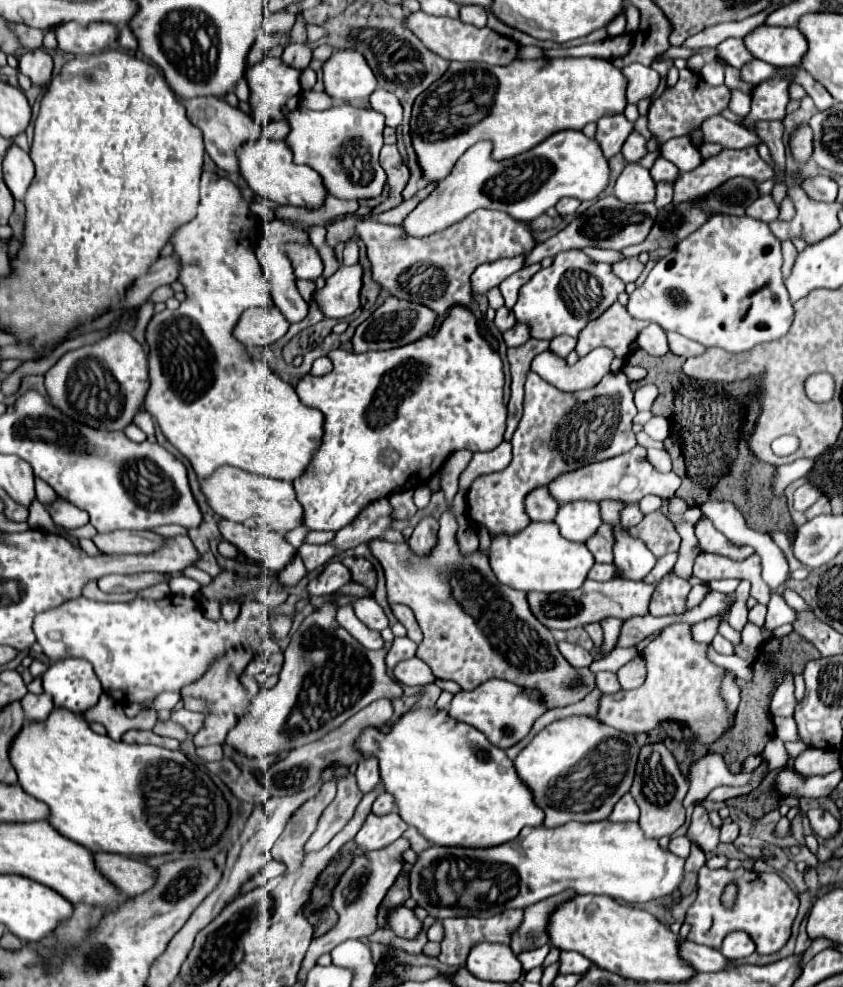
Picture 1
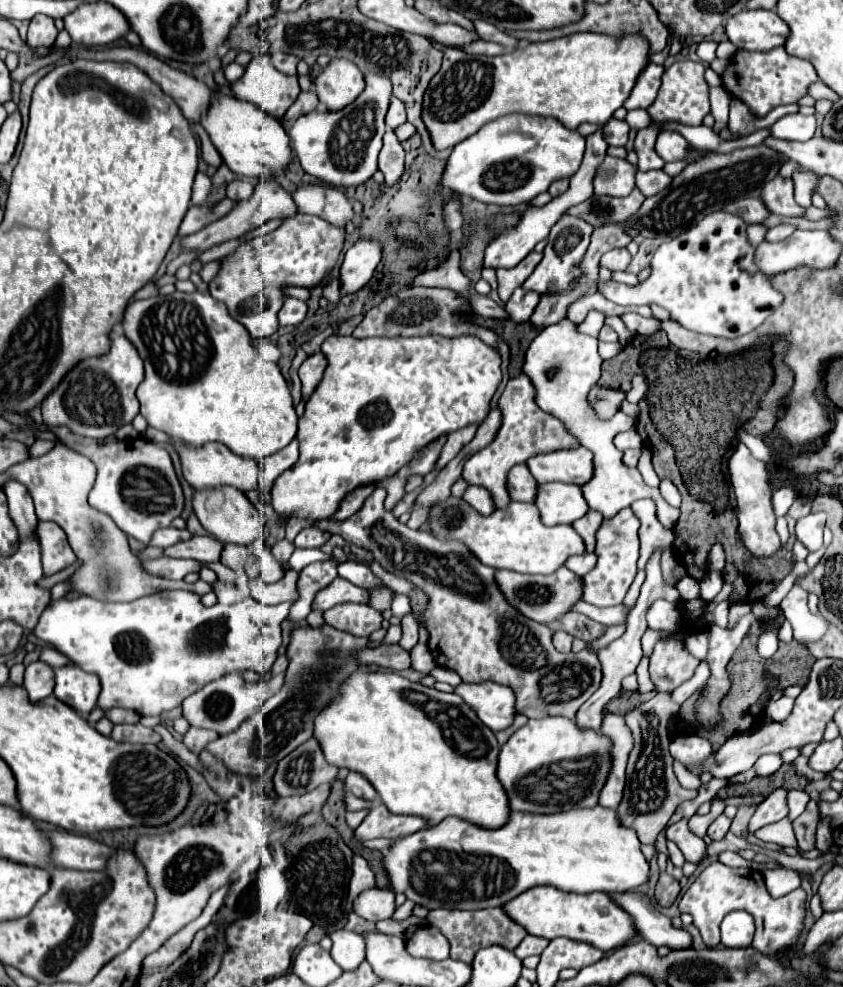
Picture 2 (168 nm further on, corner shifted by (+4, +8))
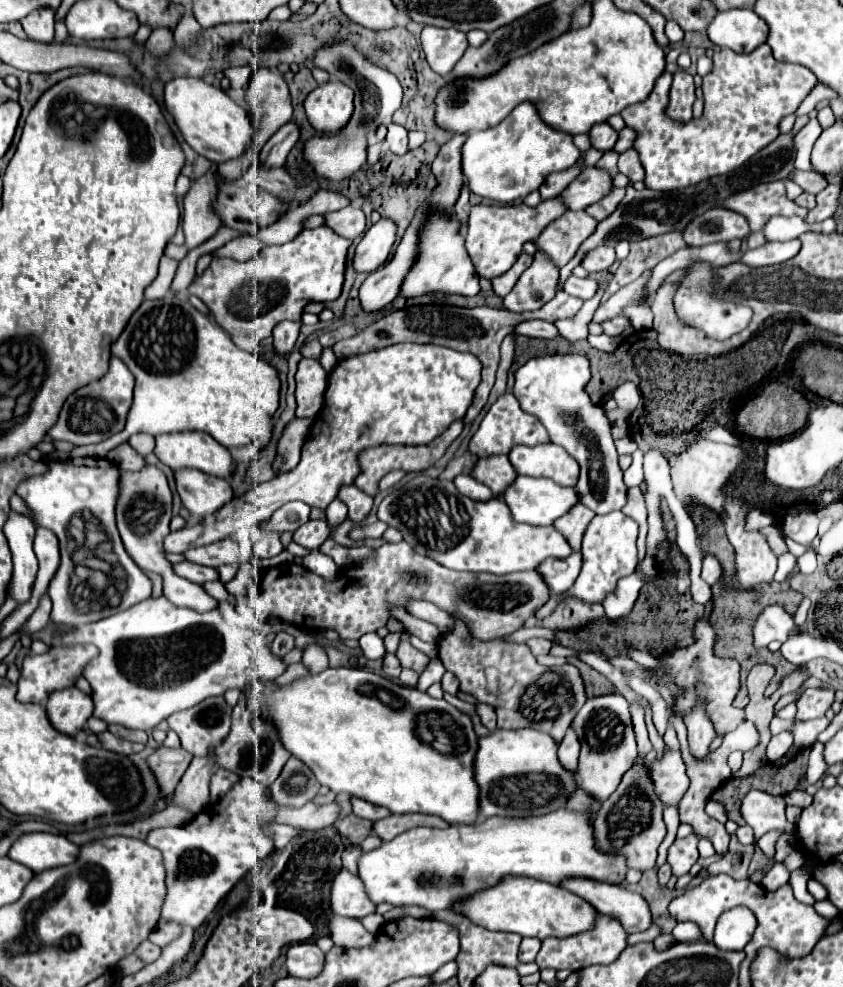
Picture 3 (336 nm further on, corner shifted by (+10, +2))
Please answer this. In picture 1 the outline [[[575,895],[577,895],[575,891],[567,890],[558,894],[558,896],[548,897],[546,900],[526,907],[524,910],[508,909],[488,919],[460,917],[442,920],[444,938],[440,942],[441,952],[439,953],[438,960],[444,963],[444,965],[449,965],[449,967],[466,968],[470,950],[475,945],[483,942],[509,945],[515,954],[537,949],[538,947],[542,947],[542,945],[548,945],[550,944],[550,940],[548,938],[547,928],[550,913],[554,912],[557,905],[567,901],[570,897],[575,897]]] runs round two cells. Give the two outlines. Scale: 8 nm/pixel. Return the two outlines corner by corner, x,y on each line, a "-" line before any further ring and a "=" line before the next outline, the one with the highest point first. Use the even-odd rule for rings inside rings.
567,890
558,896
548,897
546,900
524,908
522,925
517,932
513,933
509,945
512,951
517,954
550,944
547,932
550,913
554,912
557,905
575,895
577,895
575,891
=
508,909
488,919
460,917
442,920
444,938
440,942
441,952
439,953
438,960
444,963
444,965
449,965
449,967
466,968
468,955
475,945
483,942
510,945
513,933
517,932
523,920
523,909

